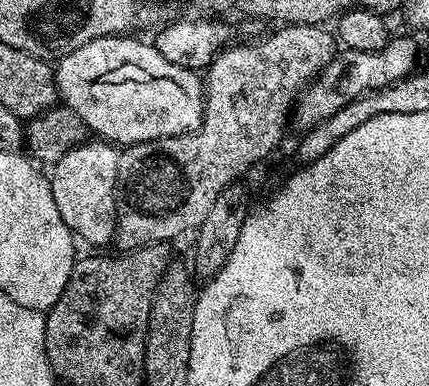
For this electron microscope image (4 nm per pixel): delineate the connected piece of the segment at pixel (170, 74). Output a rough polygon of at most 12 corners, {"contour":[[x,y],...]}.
{"contour":[[110,35],[59,60],[61,102],[127,147],[196,130],[201,76]]}

